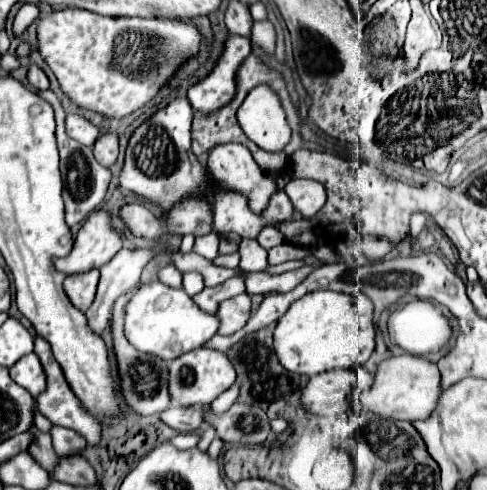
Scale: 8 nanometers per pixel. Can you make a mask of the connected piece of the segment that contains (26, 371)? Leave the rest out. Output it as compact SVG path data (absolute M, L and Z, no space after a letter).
M28 354L16 366L10 368L10 376L16 384L24 386L34 398L46 390L46 374L36 354Z

